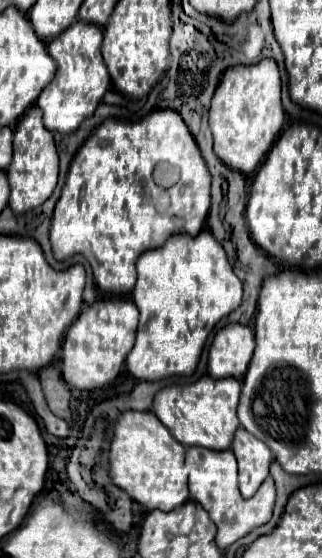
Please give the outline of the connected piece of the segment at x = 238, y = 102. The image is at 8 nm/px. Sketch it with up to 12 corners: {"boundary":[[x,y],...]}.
{"boundary":[[274,58],[234,66],[208,118],[214,152],[248,174],[284,124]]}

